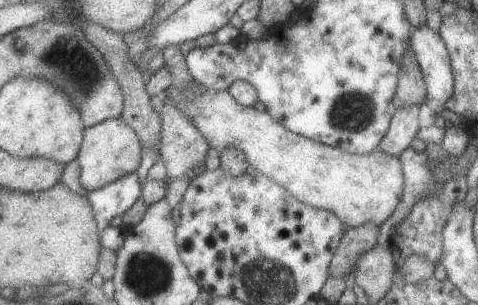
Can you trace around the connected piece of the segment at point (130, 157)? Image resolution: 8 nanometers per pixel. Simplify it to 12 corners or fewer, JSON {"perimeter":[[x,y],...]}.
{"perimeter":[[123,118],[89,127],[79,153],[88,194],[139,171],[143,143]]}

